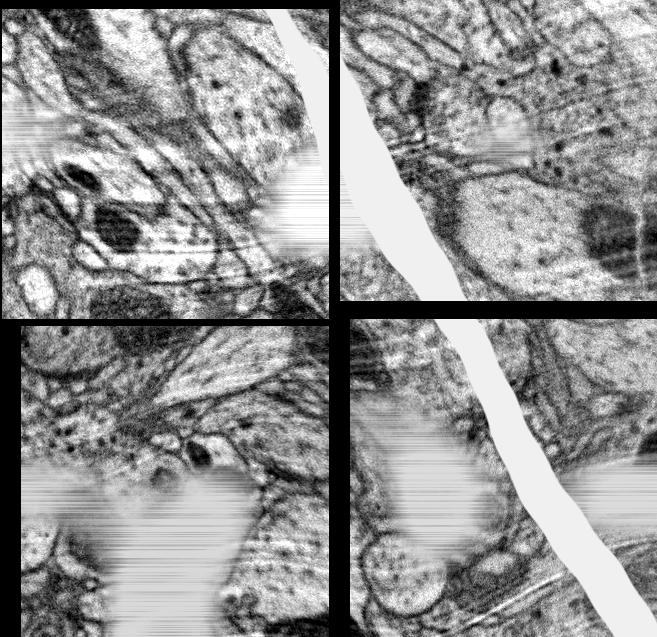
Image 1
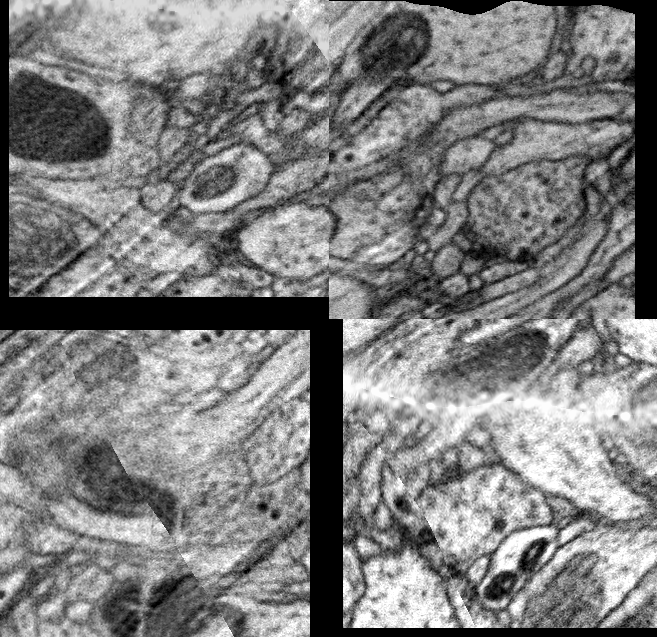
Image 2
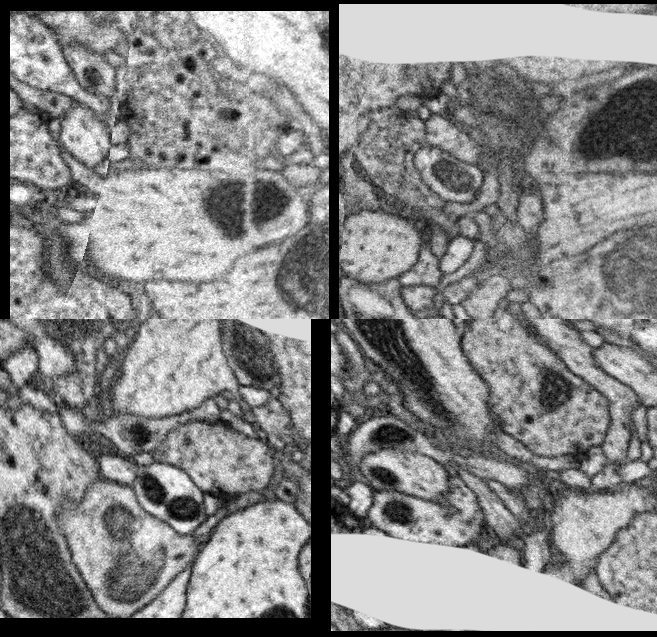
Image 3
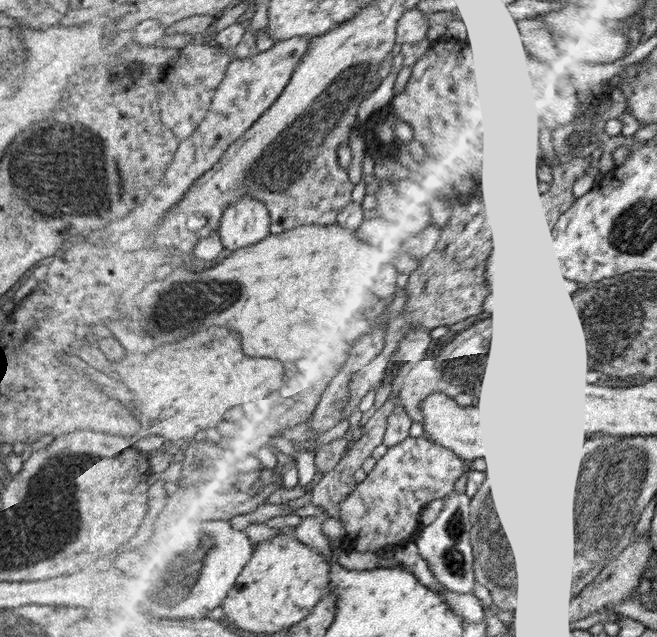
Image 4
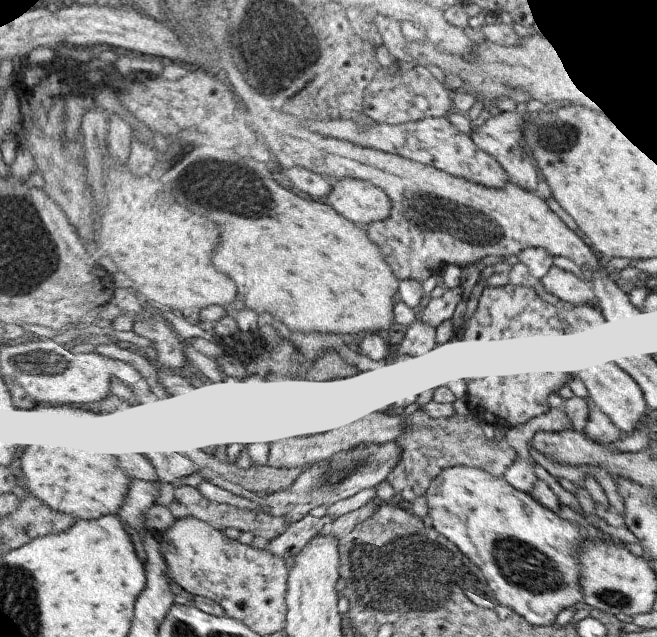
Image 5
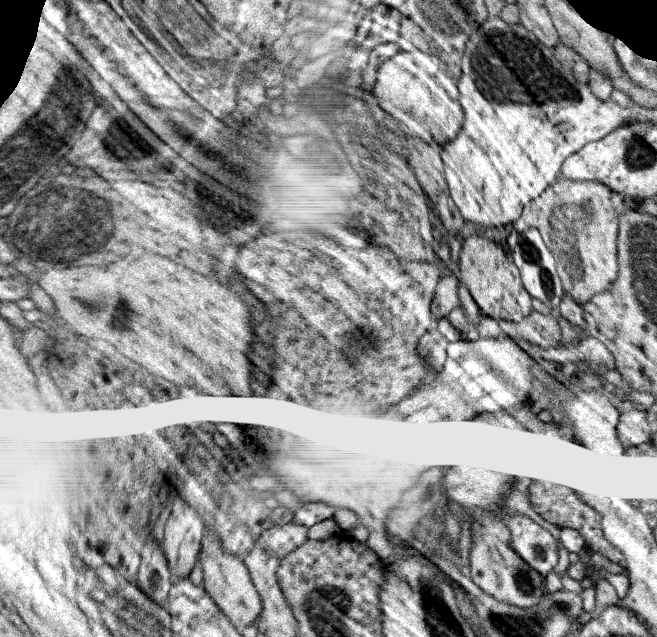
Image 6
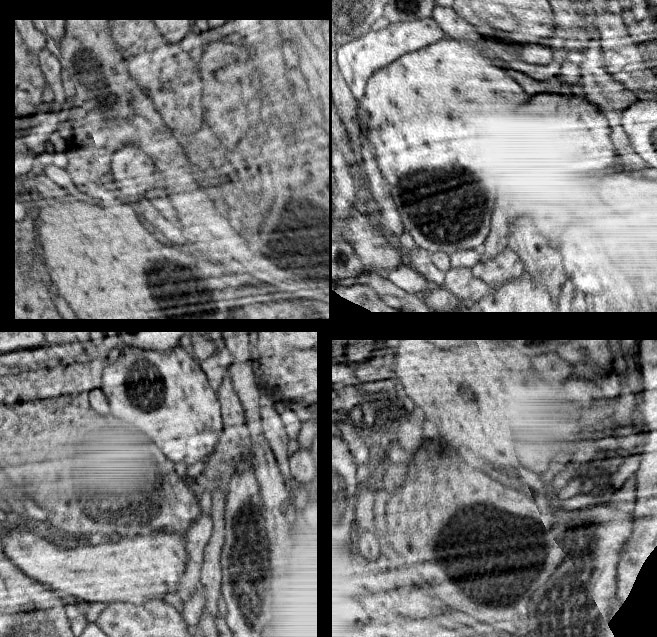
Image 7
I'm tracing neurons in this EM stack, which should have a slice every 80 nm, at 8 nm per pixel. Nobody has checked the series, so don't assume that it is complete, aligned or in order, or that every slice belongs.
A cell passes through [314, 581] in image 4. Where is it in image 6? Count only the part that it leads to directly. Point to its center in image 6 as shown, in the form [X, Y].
[416, 91]

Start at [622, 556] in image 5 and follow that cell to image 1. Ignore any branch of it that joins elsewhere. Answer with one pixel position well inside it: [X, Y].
[90, 171]

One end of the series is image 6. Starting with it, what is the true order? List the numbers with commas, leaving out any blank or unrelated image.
6, 3, 1, 2, 7, 5, 4

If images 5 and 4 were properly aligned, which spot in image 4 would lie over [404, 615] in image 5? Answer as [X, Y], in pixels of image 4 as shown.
[641, 341]

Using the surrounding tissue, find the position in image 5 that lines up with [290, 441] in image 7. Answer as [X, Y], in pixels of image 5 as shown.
[428, 398]

